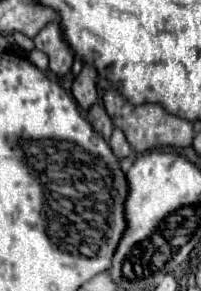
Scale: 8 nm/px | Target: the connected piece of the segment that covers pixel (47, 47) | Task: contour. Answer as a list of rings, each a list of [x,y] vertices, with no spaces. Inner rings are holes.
[[[49,22],[35,38],[35,48],[45,52],[49,56],[49,70],[57,76],[63,76],[65,72],[69,72],[71,64],[73,64],[73,54],[69,50],[69,46],[63,42],[61,34],[59,34],[59,22]]]

